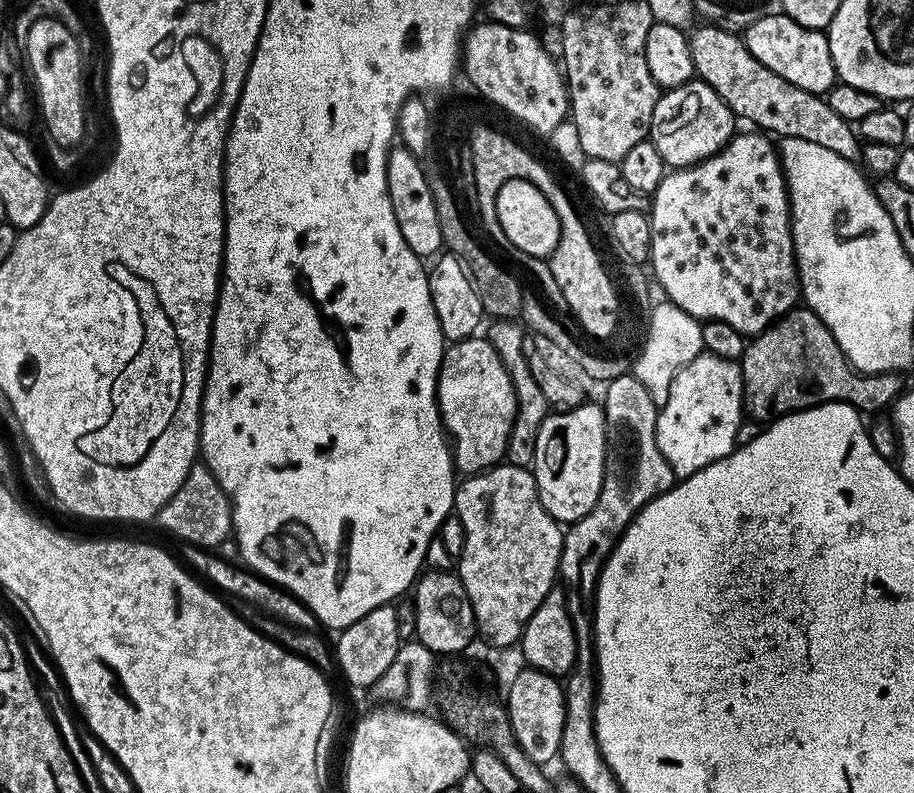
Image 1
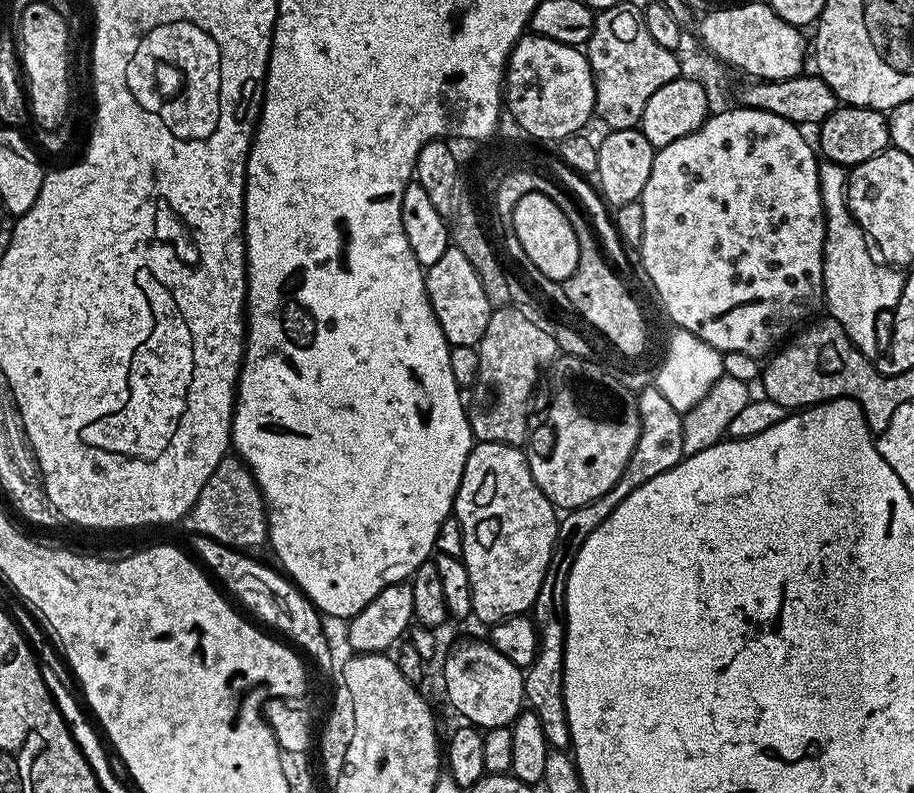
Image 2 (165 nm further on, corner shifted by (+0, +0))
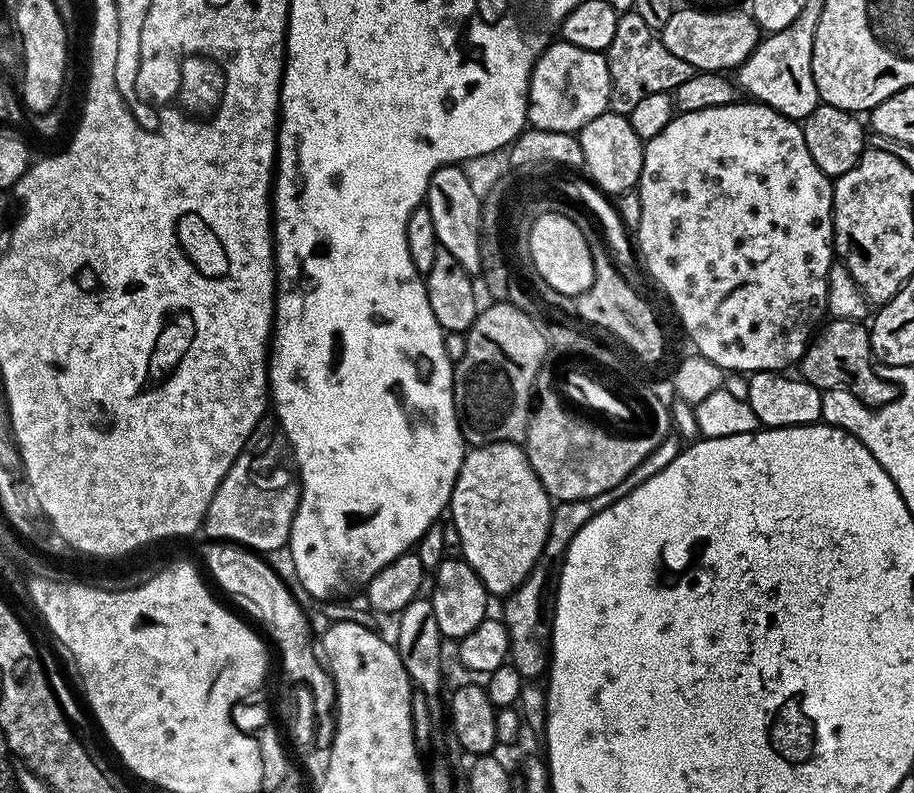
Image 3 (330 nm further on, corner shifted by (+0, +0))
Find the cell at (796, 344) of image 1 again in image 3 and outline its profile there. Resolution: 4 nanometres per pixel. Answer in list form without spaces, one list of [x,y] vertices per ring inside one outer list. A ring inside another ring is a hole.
[[[829,319],[805,350],[798,365],[799,375],[824,392],[835,388],[850,390],[850,394],[857,396],[869,408],[881,408],[895,400],[898,389],[892,381],[880,377],[868,333],[869,329],[861,321]]]

